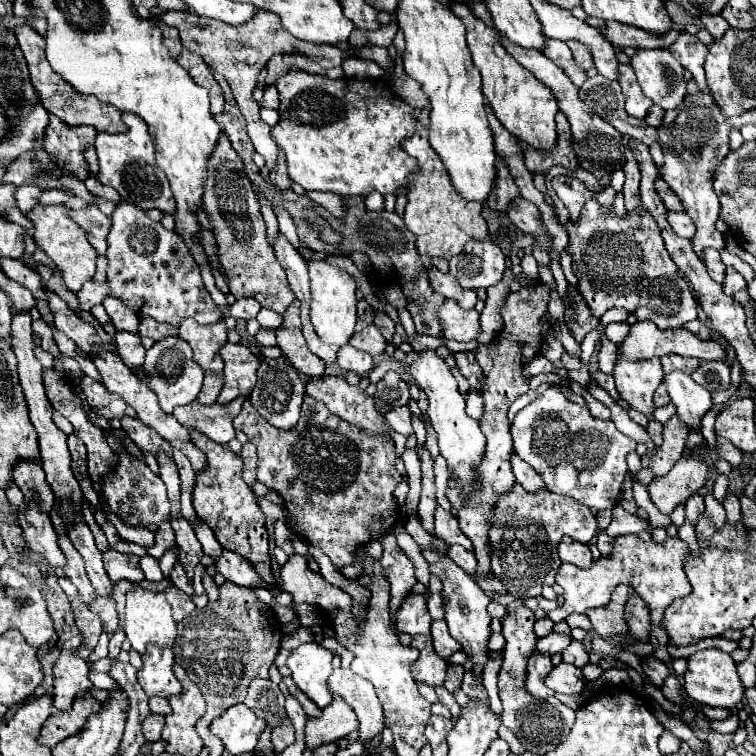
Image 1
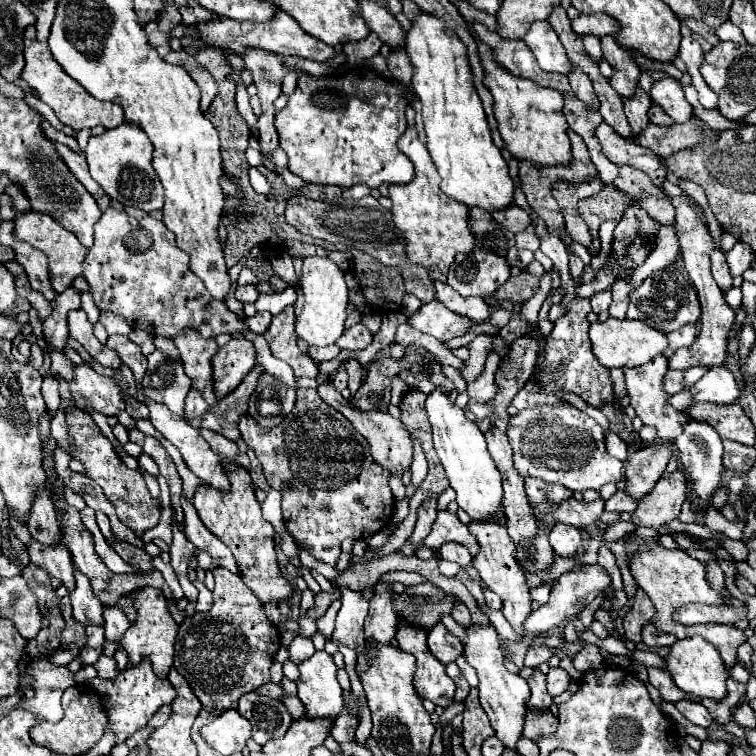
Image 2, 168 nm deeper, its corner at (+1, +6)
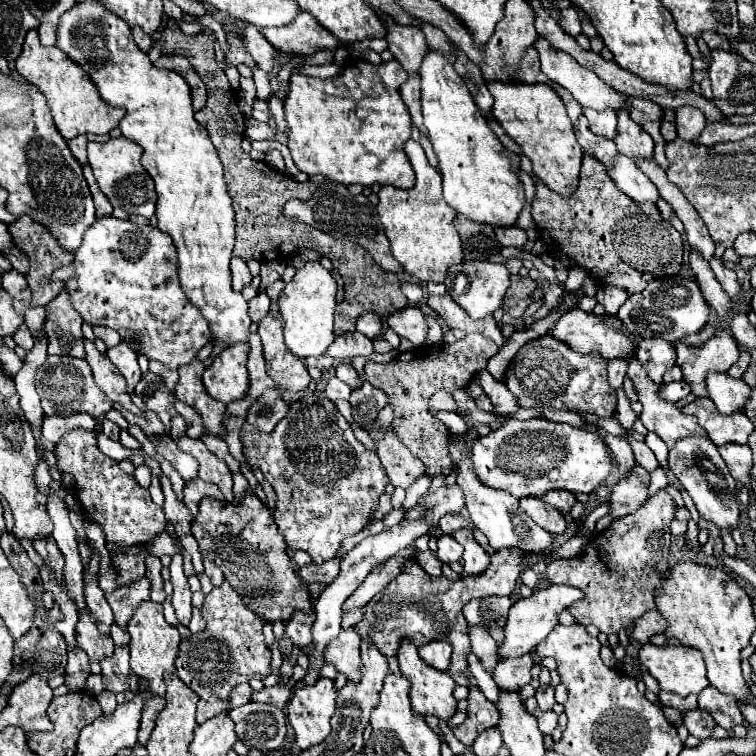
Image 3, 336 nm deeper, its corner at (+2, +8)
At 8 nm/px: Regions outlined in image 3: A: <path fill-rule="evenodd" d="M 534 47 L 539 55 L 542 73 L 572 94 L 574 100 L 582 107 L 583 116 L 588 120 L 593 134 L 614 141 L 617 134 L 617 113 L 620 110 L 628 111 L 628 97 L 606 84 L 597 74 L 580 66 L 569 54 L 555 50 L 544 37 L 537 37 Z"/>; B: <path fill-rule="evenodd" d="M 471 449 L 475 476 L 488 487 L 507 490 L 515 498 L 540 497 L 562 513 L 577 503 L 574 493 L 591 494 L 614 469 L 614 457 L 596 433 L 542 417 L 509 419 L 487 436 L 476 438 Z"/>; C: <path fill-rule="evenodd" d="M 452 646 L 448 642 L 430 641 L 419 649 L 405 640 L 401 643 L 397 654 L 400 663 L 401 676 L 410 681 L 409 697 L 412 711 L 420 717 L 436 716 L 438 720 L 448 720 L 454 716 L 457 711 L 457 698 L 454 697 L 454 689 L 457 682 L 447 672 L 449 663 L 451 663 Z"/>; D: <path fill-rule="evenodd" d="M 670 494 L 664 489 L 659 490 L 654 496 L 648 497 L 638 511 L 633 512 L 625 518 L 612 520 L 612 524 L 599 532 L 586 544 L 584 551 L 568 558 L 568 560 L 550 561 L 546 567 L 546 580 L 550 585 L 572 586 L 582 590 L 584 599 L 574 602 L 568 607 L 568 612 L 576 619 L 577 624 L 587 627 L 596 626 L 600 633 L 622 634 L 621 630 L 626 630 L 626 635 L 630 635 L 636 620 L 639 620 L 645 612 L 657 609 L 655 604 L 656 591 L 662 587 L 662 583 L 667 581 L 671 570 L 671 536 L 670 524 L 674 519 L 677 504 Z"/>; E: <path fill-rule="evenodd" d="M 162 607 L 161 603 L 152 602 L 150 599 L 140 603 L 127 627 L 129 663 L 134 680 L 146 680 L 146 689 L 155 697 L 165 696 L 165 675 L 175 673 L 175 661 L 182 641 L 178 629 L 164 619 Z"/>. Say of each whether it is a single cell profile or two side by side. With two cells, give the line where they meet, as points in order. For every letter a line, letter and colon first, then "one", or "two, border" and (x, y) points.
A: two, border (583, 109), (586, 107), (597, 110), (610, 108), (616, 113)
B: two, border (573, 493), (568, 489), (555, 488), (546, 490), (539, 496)
C: two, border (419, 649), (417, 654), (424, 661), (435, 669), (446, 672)
D: one
E: one

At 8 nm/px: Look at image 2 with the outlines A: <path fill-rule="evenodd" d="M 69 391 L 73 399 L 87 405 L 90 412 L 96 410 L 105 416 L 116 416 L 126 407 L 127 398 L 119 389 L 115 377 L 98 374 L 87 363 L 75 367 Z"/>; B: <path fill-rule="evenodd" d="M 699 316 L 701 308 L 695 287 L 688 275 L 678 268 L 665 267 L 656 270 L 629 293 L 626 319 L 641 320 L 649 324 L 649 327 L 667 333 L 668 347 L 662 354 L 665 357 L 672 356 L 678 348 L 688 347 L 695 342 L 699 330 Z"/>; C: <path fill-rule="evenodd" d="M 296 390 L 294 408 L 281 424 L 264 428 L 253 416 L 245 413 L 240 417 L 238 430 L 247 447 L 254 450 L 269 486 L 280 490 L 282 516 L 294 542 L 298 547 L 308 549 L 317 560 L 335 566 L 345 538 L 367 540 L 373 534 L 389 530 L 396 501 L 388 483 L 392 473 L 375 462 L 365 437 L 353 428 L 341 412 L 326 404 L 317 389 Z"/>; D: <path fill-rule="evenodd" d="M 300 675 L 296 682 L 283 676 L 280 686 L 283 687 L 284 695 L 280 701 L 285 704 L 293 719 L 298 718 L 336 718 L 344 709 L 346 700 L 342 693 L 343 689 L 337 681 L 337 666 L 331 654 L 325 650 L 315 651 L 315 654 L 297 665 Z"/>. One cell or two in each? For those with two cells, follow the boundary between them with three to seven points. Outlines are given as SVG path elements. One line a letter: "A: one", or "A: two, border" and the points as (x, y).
A: one
B: two, border (698, 324), (695, 322), (685, 323), (681, 327), (667, 333)
C: one
D: two, border (296, 682), (296, 695), (304, 705), (306, 716)

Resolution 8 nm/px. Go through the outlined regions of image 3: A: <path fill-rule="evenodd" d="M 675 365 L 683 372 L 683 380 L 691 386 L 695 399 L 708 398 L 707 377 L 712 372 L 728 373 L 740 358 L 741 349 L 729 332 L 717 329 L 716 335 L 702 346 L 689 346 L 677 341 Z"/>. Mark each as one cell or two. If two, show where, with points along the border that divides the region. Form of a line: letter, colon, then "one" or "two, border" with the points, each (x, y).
A: one

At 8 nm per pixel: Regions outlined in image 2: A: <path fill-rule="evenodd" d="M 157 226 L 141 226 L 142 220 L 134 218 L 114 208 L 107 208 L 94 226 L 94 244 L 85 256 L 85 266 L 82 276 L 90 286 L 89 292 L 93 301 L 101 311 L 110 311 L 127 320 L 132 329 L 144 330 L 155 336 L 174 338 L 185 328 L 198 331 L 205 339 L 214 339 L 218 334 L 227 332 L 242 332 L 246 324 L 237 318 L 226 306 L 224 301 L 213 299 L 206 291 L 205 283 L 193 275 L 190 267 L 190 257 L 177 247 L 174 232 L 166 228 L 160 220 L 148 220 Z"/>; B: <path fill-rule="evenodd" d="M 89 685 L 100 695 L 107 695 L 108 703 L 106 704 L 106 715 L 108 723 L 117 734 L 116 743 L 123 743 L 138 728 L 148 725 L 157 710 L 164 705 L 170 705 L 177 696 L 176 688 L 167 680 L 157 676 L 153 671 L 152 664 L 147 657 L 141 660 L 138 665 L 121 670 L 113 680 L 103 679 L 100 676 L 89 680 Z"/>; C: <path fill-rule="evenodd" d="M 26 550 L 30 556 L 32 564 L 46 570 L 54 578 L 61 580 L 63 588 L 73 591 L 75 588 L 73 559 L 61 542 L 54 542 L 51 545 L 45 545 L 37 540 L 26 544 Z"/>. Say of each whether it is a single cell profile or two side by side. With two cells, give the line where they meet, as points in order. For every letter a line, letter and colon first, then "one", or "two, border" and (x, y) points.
A: one
B: one
C: one

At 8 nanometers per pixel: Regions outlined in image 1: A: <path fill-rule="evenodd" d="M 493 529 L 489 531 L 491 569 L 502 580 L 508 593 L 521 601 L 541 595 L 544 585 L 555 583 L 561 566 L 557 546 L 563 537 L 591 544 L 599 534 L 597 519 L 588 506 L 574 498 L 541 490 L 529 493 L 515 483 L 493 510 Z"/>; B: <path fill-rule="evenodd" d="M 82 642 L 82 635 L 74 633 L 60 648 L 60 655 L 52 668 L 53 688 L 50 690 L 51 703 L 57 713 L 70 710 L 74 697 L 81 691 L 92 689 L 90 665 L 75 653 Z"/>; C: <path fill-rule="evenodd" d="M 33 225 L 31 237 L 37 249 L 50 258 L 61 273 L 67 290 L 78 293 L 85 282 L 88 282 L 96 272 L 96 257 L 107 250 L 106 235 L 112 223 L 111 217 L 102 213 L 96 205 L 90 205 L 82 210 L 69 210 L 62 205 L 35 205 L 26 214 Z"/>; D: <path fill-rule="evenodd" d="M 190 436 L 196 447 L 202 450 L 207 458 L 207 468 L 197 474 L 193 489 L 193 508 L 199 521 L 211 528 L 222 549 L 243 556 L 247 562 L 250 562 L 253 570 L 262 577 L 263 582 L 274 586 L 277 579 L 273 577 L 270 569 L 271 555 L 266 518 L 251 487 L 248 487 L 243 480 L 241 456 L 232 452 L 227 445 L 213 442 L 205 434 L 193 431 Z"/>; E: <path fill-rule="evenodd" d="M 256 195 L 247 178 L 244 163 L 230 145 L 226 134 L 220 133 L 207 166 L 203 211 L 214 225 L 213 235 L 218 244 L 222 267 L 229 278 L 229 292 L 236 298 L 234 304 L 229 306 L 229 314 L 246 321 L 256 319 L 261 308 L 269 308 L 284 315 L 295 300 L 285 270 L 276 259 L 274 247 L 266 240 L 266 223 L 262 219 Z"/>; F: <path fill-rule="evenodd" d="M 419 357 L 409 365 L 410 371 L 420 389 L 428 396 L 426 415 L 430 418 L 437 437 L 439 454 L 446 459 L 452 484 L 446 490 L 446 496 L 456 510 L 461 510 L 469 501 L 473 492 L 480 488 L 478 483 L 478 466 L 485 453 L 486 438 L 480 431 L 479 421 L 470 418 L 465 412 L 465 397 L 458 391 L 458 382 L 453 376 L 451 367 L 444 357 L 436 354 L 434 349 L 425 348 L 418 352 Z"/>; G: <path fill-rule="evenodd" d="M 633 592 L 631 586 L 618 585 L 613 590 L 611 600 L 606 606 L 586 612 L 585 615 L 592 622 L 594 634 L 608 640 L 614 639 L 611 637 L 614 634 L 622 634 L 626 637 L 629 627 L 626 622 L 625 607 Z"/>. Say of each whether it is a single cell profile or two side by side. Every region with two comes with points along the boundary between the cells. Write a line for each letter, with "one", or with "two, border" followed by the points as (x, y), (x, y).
A: one
B: one
C: two, border (69, 210), (66, 214), (85, 232), (87, 241), (98, 254)
D: one
E: two, border (236, 300), (252, 298), (262, 307)
F: one
G: one

